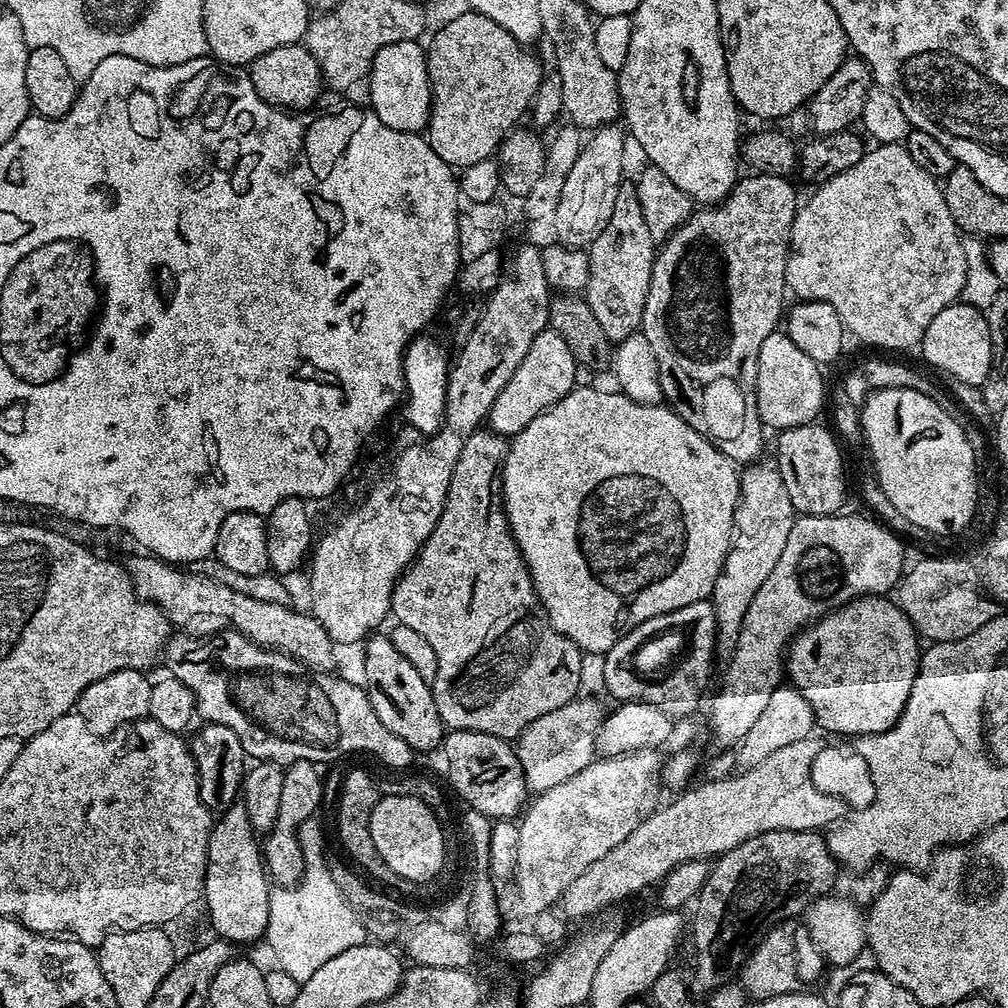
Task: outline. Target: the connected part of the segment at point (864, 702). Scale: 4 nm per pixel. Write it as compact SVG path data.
M887 595L857 596L855 600L835 608L821 620L796 633L786 649L786 676L791 687L796 688L810 702L816 724L840 736L873 736L890 730L898 722L914 678L920 669L922 640L910 618L899 603Z

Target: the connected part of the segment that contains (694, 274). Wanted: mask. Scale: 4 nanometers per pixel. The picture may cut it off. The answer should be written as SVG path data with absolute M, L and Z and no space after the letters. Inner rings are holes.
M769 173L741 175L732 192L719 204L700 206L689 216L688 221L678 230L674 230L667 240L659 245L656 261L650 274L650 290L646 294L644 307L644 323L642 335L650 342L650 350L654 350L656 367L660 370L660 395L666 401L667 407L681 416L691 428L698 430L715 444L722 454L726 454L737 466L747 466L757 459L756 456L764 448L764 432L758 414L756 401L756 383L758 382L758 350L762 350L762 342L770 338L772 332L781 327L782 317L786 312L786 262L788 261L788 243L792 240L792 227L798 207L796 188L787 176L771 176Z

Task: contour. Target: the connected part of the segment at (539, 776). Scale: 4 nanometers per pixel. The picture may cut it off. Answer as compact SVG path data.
M577 698L566 706L558 706L558 710L550 710L550 714L542 714L538 722L530 722L530 726L526 726L514 747L533 793L550 790L550 786L558 786L558 782L574 778L578 770L586 770L586 766L592 764L597 755L596 735L606 715L606 708L600 702L596 698Z

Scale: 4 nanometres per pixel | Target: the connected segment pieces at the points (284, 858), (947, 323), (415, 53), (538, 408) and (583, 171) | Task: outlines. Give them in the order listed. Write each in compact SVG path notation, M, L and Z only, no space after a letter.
M299 760L284 768L282 802L278 802L278 818L272 831L262 840L262 855L265 869L273 881L295 882L304 873L304 859L300 853L298 833L300 823L317 815L316 807L324 796L324 784L320 772L311 760Z
M957 302L946 306L926 326L922 341L924 360L933 364L940 372L952 376L955 382L983 385L984 379L992 371L992 343L987 315L973 304Z
M403 40L394 42L394 46L384 46L382 50L378 50L372 69L366 77L368 96L372 99L370 107L378 114L378 118L382 118L382 122L386 122L386 126L390 126L390 130L420 134L428 126L432 91L426 66L426 52L418 45L416 40Z
M546 327L534 342L530 342L530 350L526 350L526 358L518 362L518 370L510 374L510 382L498 390L498 398L494 398L494 406L490 406L487 427L497 436L511 438L526 430L538 414L553 408L566 394L577 387L576 369L578 365L574 354L570 354L570 346L554 329Z
M615 123L605 124L602 128L597 128L583 141L583 148L578 154L577 161L574 164L574 168L570 170L569 176L566 178L566 184L562 189L562 196L559 199L558 208L554 217L554 225L556 224L556 236L555 239L562 245L567 245L568 248L573 250L587 249L588 245L594 242L594 238L598 238L598 234L606 226L606 222L610 222L610 214L614 214L614 201L618 195L618 186L625 179L624 176L624 136L626 140L626 132L623 127L616 128Z

